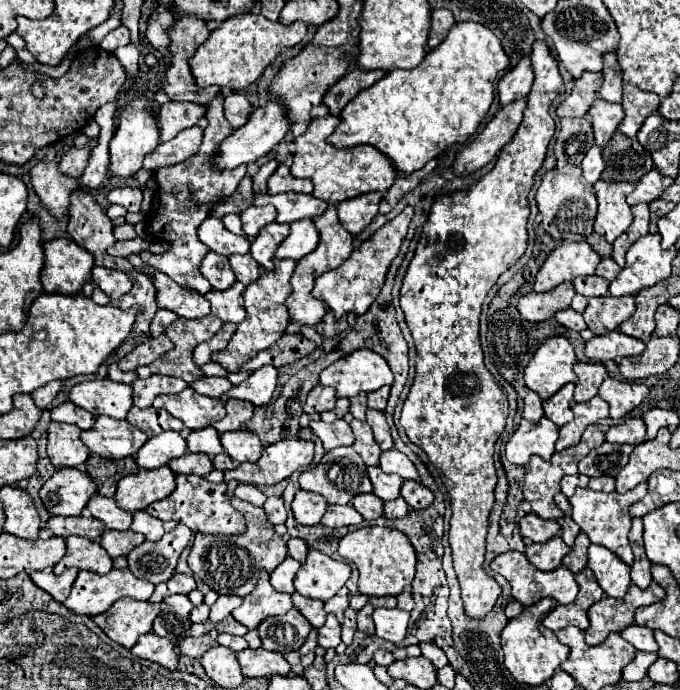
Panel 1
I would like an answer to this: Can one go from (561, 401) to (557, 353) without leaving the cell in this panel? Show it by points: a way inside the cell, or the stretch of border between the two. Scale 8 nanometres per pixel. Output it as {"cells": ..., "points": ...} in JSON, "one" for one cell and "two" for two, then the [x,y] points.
{"cells":"two","points":[[542,400],[548,399],[549,397],[555,395],[555,393],[557,393],[559,389],[562,389],[567,383],[576,383]]}

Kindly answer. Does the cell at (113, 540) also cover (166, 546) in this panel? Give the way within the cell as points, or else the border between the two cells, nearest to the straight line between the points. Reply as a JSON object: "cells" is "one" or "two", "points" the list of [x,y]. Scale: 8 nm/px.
{"cells":"two","points":[[126,556],[130,555],[131,551],[135,550],[135,547],[139,547],[139,545],[141,545],[141,543],[144,543],[146,540]]}

